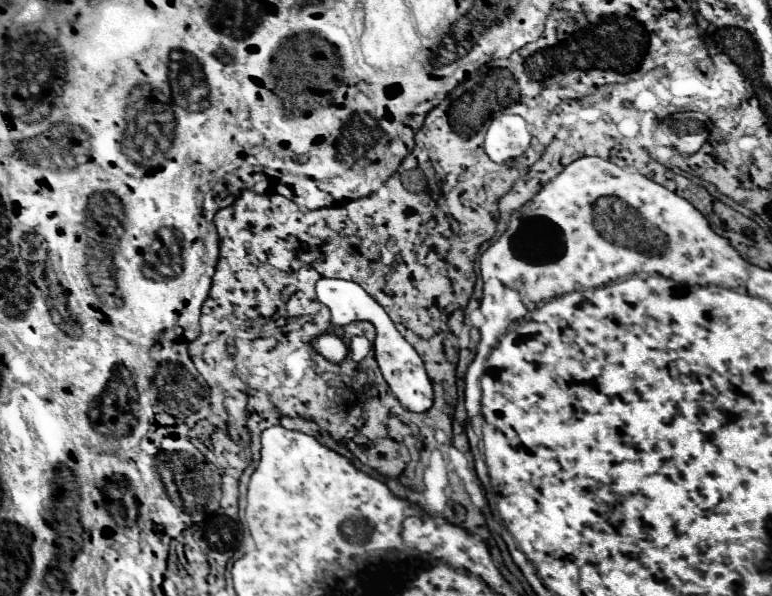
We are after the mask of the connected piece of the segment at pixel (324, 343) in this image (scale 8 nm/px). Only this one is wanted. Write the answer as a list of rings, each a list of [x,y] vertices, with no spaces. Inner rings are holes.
[[[323,334],[317,340],[313,340],[313,346],[319,354],[323,354],[331,362],[341,362],[343,360],[343,340],[335,334]]]

